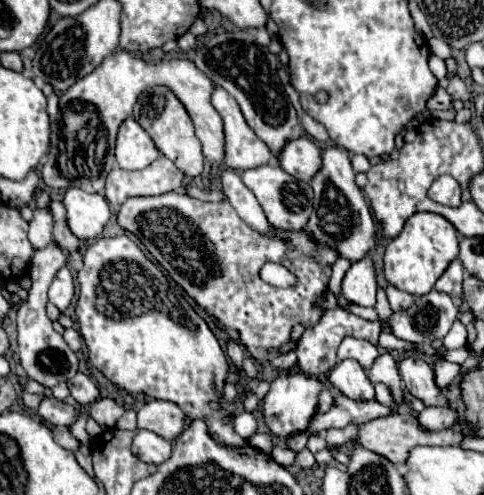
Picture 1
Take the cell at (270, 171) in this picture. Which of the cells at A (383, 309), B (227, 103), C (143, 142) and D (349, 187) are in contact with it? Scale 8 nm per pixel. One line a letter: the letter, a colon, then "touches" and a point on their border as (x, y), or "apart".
A: apart
B: touches (256, 167)
C: apart
D: touches (311, 205)

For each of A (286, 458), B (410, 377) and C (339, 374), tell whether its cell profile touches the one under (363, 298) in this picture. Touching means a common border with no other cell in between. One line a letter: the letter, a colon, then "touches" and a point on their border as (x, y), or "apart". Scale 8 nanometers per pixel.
A: apart
B: apart
C: apart

